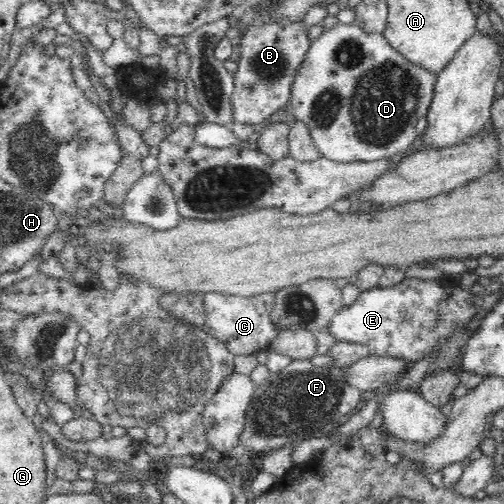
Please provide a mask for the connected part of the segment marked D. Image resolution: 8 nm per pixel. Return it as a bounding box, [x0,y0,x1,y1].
[290,23,439,163]

